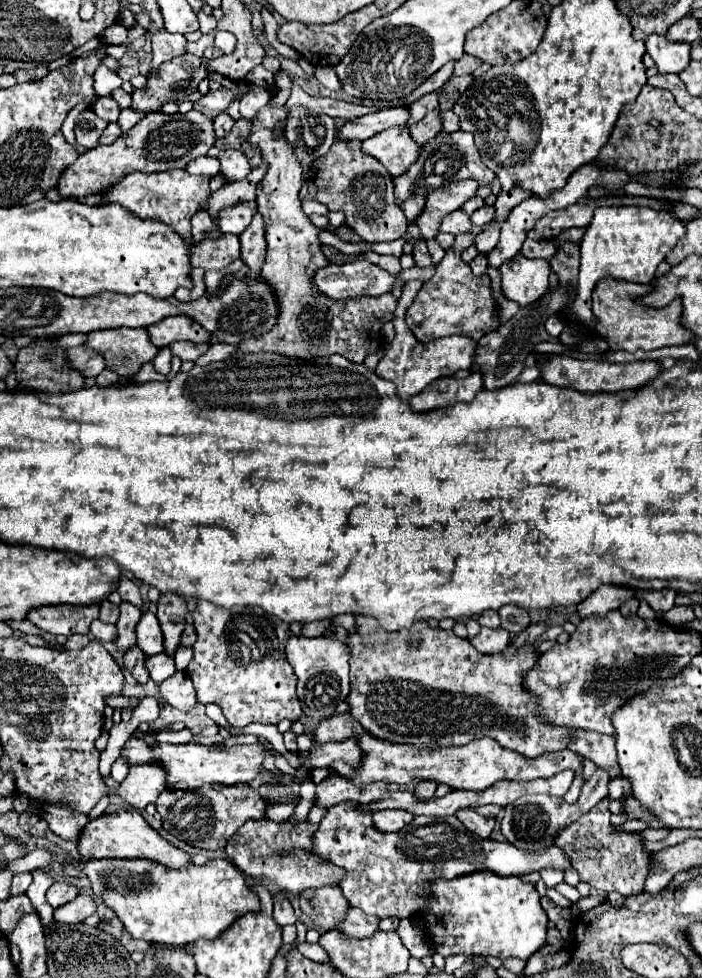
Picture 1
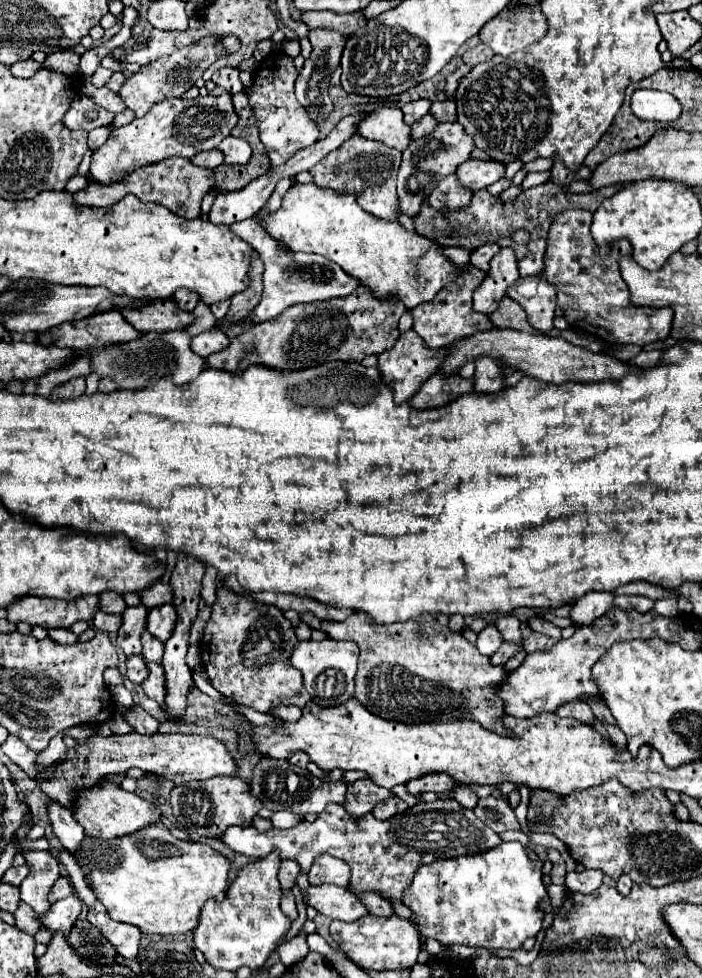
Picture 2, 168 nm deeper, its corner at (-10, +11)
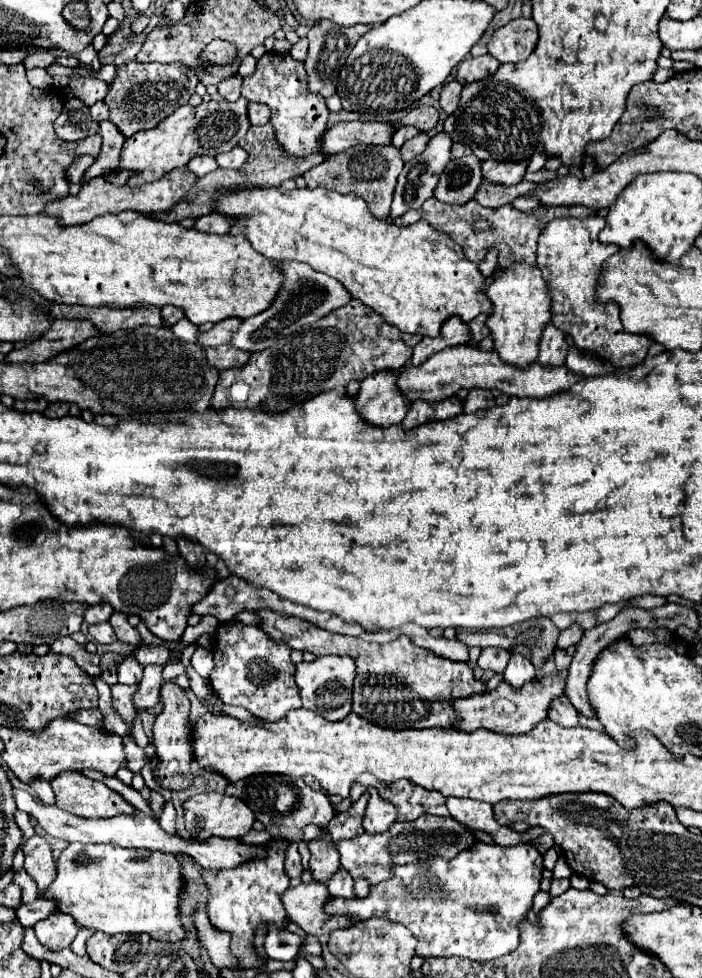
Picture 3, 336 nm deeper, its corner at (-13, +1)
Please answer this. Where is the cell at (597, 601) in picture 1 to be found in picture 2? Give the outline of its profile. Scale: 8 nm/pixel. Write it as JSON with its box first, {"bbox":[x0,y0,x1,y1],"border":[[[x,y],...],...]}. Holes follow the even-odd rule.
{"bbox":[569,591,615,627],"border":[[[591,591],[589,595],[583,595],[581,599],[577,599],[577,603],[571,609],[569,619],[577,627],[589,625],[595,619],[599,619],[601,615],[605,615],[605,611],[611,609],[613,599],[615,599],[613,593],[595,593],[595,591]]]}

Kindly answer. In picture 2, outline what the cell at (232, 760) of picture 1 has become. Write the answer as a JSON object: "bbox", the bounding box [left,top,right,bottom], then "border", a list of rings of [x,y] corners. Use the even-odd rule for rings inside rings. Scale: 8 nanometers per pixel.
{"bbox":[1,725,237,809],"border":[[[93,725],[93,735],[85,743],[75,741],[73,747],[67,747],[65,759],[57,761],[55,773],[41,781],[39,781],[39,775],[47,767],[39,767],[39,763],[37,763],[39,753],[29,751],[29,747],[25,747],[25,743],[21,743],[21,739],[17,739],[17,735],[9,735],[1,749],[13,763],[17,763],[27,773],[29,779],[33,779],[39,785],[39,789],[43,793],[47,793],[47,797],[59,801],[67,809],[73,807],[73,797],[75,797],[77,789],[95,785],[97,779],[107,777],[107,775],[123,775],[131,767],[139,767],[145,773],[163,775],[163,777],[171,779],[175,785],[183,785],[189,781],[205,781],[215,775],[235,775],[235,771],[237,771],[233,757],[229,755],[225,745],[213,737],[181,735],[181,733],[179,735],[129,733],[129,735],[103,737],[99,731],[101,731],[101,727]]]}

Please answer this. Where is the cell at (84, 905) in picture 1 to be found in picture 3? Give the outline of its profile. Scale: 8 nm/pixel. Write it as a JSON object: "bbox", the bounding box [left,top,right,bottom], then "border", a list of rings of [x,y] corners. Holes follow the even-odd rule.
{"bbox":[34,911,78,951],"border":[[[60,911],[52,913],[44,921],[38,921],[34,925],[34,929],[36,929],[38,941],[50,951],[60,951],[60,949],[70,947],[78,933],[76,919],[68,913],[60,913]]]}

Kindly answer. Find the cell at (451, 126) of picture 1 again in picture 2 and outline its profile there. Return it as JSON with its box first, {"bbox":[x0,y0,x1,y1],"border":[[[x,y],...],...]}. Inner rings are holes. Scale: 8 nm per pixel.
{"bbox":[429,101,455,123],"border":[[[435,101],[429,109],[429,113],[441,123],[441,121],[455,121],[455,101]]]}

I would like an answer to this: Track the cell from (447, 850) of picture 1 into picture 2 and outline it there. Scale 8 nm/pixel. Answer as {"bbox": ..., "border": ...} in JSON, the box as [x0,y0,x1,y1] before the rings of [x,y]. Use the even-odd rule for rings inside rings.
{"bbox":[217,799,501,901],"border":[[[439,799],[435,803],[419,803],[405,813],[395,815],[393,819],[379,821],[371,813],[359,819],[353,819],[341,805],[331,803],[325,811],[317,815],[313,823],[301,821],[291,829],[269,829],[257,831],[251,827],[229,827],[225,835],[217,837],[231,851],[265,857],[271,853],[271,847],[281,851],[285,859],[297,859],[303,871],[309,871],[313,859],[319,853],[329,853],[343,859],[351,867],[351,889],[355,893],[373,891],[389,895],[397,901],[403,899],[403,889],[411,883],[415,871],[437,859],[451,859],[457,855],[473,855],[493,849],[501,843],[499,835],[491,831],[483,821],[475,817],[471,809],[463,809],[453,799]]]}

